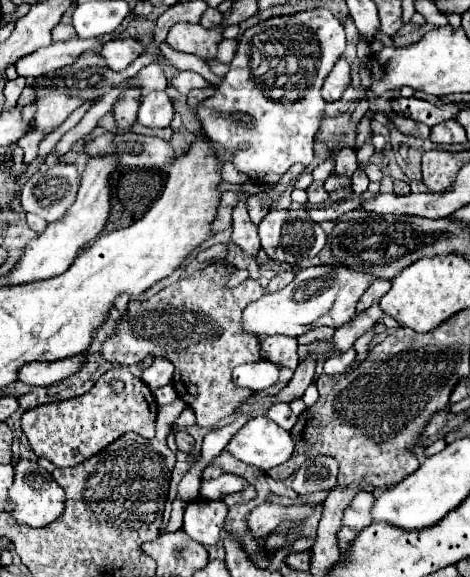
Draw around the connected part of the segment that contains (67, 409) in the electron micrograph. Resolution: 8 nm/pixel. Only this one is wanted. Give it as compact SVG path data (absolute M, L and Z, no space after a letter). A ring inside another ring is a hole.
M119 367L105 372L95 382L95 386L83 396L41 404L25 410L25 414L21 416L21 428L33 452L39 458L49 458L55 464L55 468L69 468L97 454L101 448L105 448L107 444L111 444L129 430L145 438L153 438L155 416L157 416L157 404L155 398L151 398L149 388L139 378L135 378L128 369ZM115 378L125 384L125 392L119 396L115 396L109 388L109 382Z

